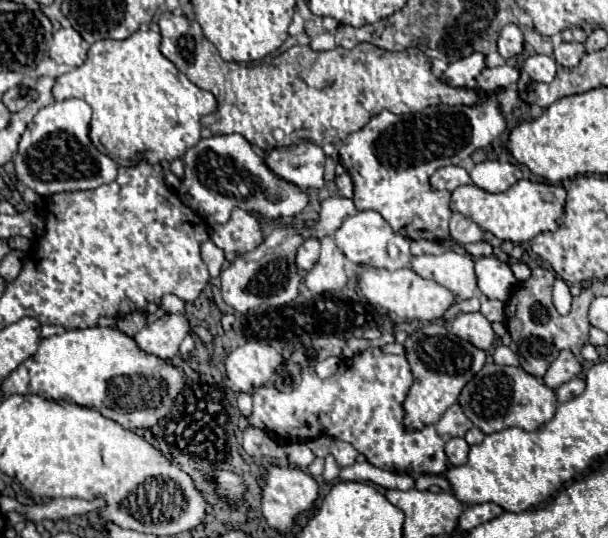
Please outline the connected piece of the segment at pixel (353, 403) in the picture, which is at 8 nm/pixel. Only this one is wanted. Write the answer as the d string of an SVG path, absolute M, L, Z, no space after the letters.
M368 348L362 354L344 358L336 374L324 380L318 378L312 368L304 368L300 388L292 392L280 392L272 384L256 388L252 392L252 416L240 418L240 430L252 424L276 434L282 440L310 440L326 432L334 438L350 442L360 454L368 458L370 464L382 470L398 474L442 474L448 468L448 460L444 454L446 440L458 434L464 436L472 428L472 422L468 422L460 406L454 404L436 424L426 426L424 430L406 432L402 426L402 402L406 398L408 386L412 386L412 372L408 370L408 360L404 356L392 356L384 354L380 348Z

